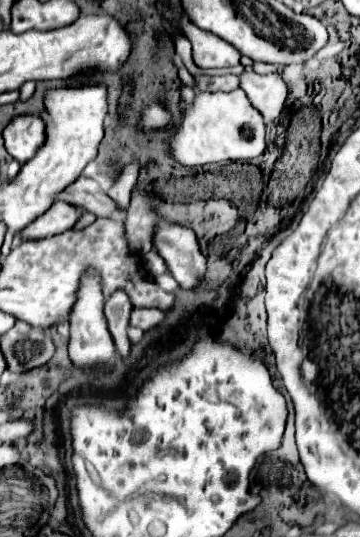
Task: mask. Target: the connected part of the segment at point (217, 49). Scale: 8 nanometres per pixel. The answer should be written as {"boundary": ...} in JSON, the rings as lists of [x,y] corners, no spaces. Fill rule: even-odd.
{"boundary":[[[186,22],[184,30],[192,42],[194,64],[198,68],[226,68],[240,64],[240,52],[232,44],[206,30],[200,30],[192,22]]]}

